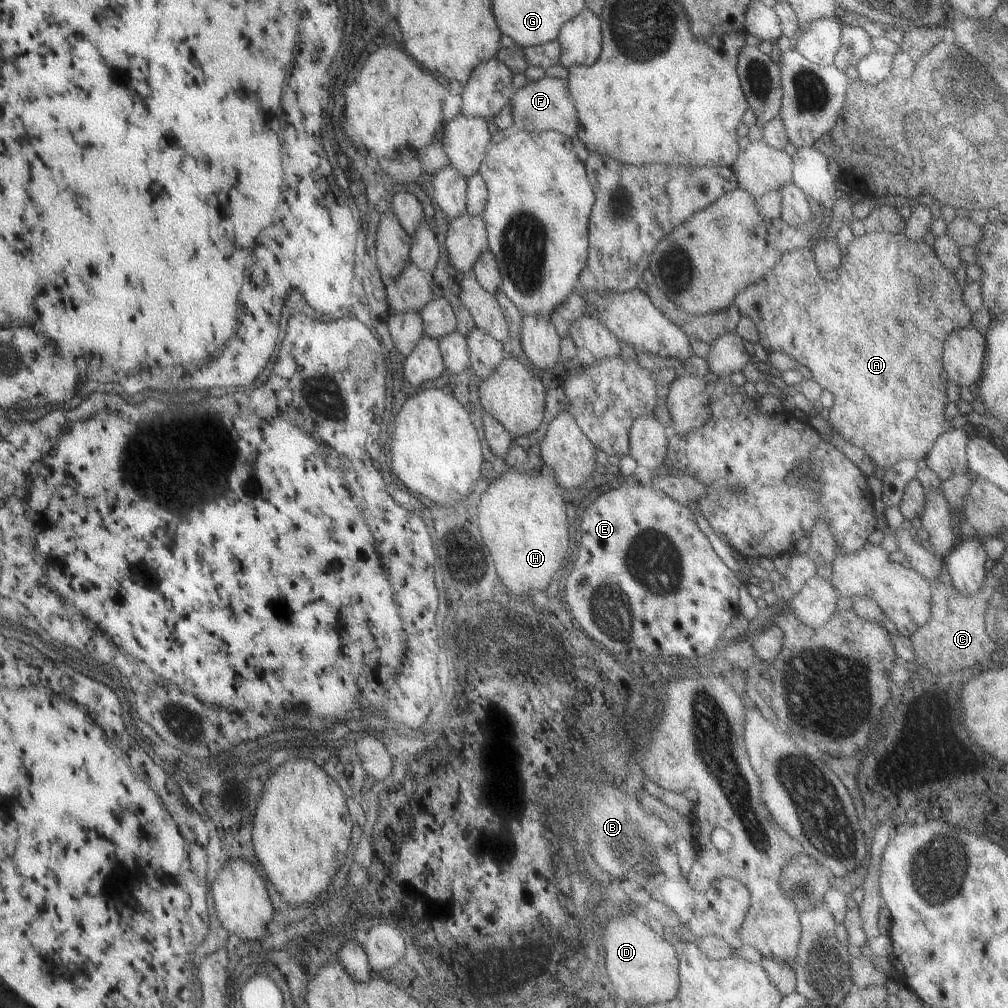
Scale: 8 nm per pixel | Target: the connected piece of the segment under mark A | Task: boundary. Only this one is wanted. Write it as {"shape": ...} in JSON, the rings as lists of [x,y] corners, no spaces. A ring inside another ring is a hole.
{"shape":[[[868,232],[860,234],[859,236],[853,235],[847,248],[845,248],[845,254],[841,257],[839,266],[835,268],[835,272],[839,274],[837,280],[833,282],[825,282],[817,276],[817,267],[814,263],[812,255],[809,253],[810,248],[805,249],[793,249],[787,252],[783,252],[777,260],[777,264],[773,264],[765,276],[761,276],[757,282],[749,284],[749,288],[741,290],[734,298],[734,305],[737,307],[737,312],[740,316],[747,316],[751,318],[751,322],[755,324],[758,332],[758,342],[766,350],[781,351],[787,356],[790,356],[795,362],[801,364],[809,370],[811,378],[817,382],[823,390],[831,392],[833,394],[833,402],[831,406],[827,408],[826,420],[831,428],[832,432],[835,432],[837,436],[841,436],[845,442],[853,444],[867,453],[867,456],[871,458],[875,467],[882,468],[884,471],[889,469],[889,466],[893,466],[897,460],[915,460],[920,463],[923,460],[929,446],[933,440],[937,438],[941,433],[947,432],[951,426],[950,420],[947,420],[943,416],[943,410],[945,404],[948,402],[947,395],[945,394],[945,384],[947,384],[947,376],[941,366],[941,350],[944,340],[948,338],[949,334],[966,327],[973,314],[965,306],[961,298],[961,291],[963,285],[959,285],[953,271],[945,270],[933,249],[925,245],[922,239],[909,240],[901,232]]]}

